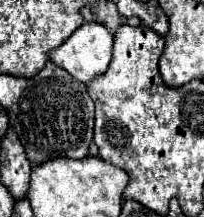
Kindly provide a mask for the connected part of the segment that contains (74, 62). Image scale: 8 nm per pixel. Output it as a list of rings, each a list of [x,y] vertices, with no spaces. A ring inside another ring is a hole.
[[[84,22],[62,46],[50,50],[50,60],[88,84],[96,74],[106,72],[112,58],[112,38],[114,34],[106,26]]]

